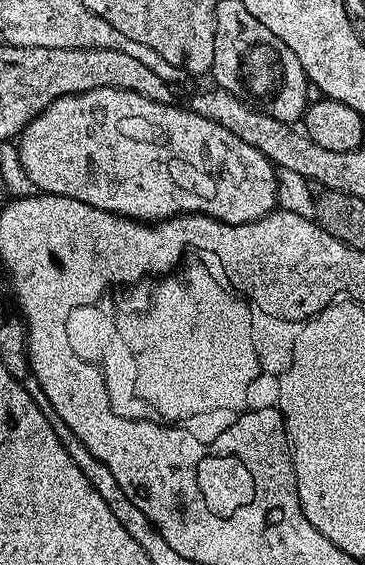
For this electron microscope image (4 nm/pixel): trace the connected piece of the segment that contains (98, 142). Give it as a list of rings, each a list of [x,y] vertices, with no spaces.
[[[96,87],[92,91],[64,95],[56,99],[36,119],[32,119],[22,130],[16,141],[20,163],[28,178],[32,179],[38,191],[43,193],[55,193],[72,199],[80,199],[80,203],[88,203],[92,207],[100,207],[100,211],[115,213],[121,217],[131,217],[134,221],[143,223],[157,223],[168,221],[171,217],[181,217],[187,213],[203,213],[205,217],[211,217],[217,221],[223,221],[229,225],[243,225],[259,221],[261,217],[273,213],[278,204],[278,174],[276,166],[252,143],[244,143],[232,131],[220,127],[220,123],[212,123],[212,119],[204,119],[196,115],[189,107],[180,107],[181,104],[165,105],[163,102],[154,102],[137,94],[136,91],[118,90],[116,87]]]

